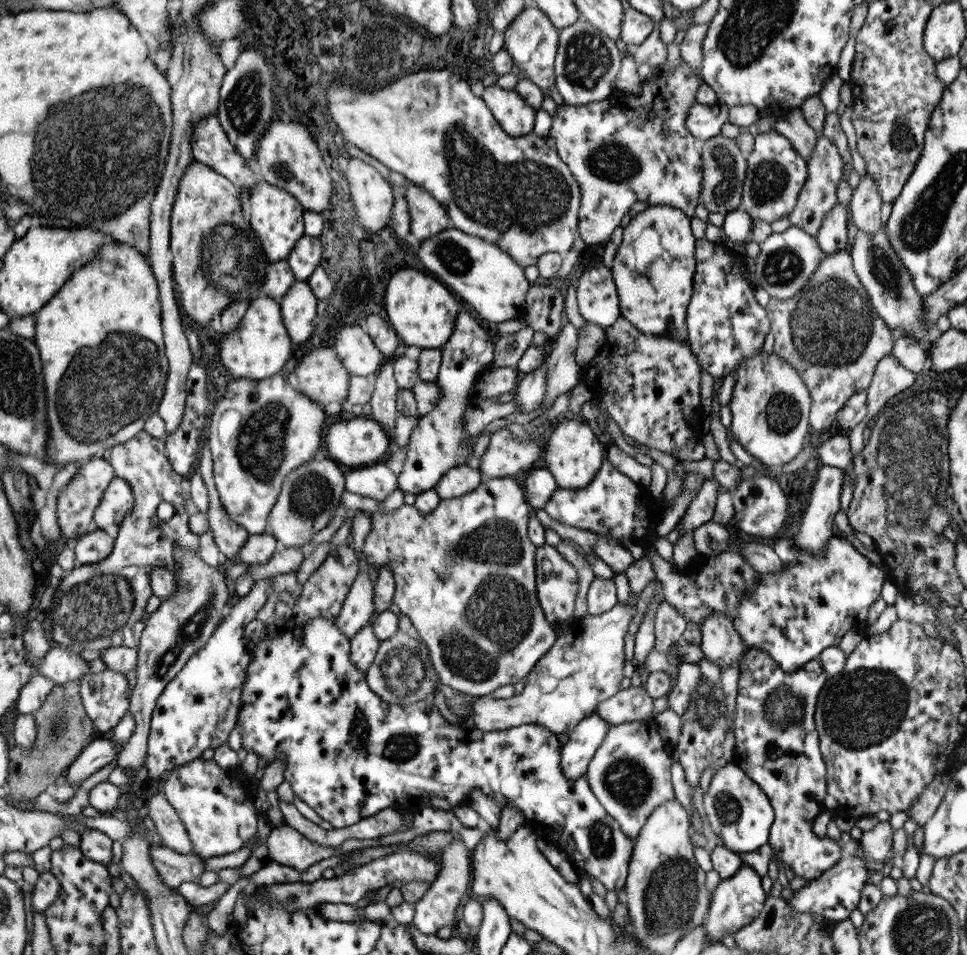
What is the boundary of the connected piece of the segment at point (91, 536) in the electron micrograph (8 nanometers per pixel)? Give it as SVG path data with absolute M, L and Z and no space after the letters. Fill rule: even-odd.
M92 528L72 541L72 545L77 565L91 564L109 554L113 539L102 529Z

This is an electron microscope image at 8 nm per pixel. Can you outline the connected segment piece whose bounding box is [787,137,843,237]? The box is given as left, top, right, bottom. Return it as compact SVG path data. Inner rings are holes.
M824 137L816 138L811 158L805 162L807 178L797 196L792 212L789 212L787 218L791 225L801 228L814 237L823 217L836 205L836 189L841 174L843 174L843 163L841 163L841 157L839 157L835 145Z

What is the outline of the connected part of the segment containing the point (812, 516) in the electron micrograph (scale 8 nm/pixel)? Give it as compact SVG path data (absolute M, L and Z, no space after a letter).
M822 465L817 471L817 476L811 488L809 504L800 520L798 531L792 536L794 546L804 551L809 551L812 555L818 555L822 546L827 542L829 537L837 534L833 523L833 516L839 510L839 494L843 484L844 469L834 466Z

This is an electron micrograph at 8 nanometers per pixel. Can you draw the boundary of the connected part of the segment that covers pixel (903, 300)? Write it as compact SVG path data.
M884 229L869 236L858 230L855 235L855 241L851 244L849 250L851 265L854 273L863 285L867 293L870 304L873 305L879 318L894 332L899 330L903 336L909 337L923 346L923 352L928 354L928 348L935 340L938 334L934 326L924 324L922 320L922 296L915 290L911 282L910 274L906 268L903 268L899 257L891 249Z

